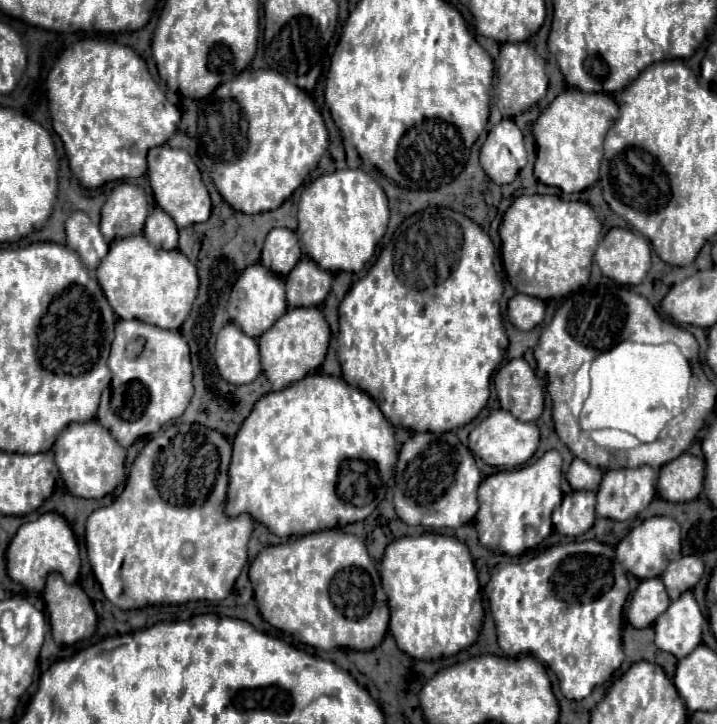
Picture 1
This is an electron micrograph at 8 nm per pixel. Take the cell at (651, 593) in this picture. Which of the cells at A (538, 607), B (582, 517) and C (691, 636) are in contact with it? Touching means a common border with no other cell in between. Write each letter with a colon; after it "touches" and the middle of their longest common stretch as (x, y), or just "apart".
A: touches (624, 612)
B: apart
C: touches (661, 613)

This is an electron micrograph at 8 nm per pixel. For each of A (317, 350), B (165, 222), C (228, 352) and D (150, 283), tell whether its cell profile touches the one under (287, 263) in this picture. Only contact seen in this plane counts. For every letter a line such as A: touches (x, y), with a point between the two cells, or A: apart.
A: apart
B: apart
C: apart
D: apart

